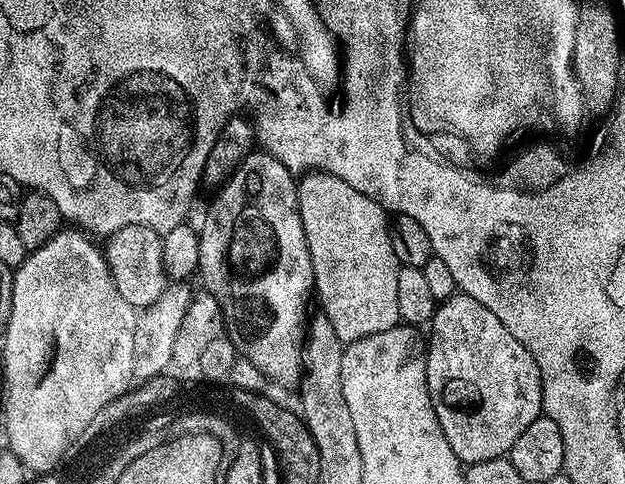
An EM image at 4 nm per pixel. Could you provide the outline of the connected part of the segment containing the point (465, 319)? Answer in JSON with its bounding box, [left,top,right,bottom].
[425,292,543,464]

